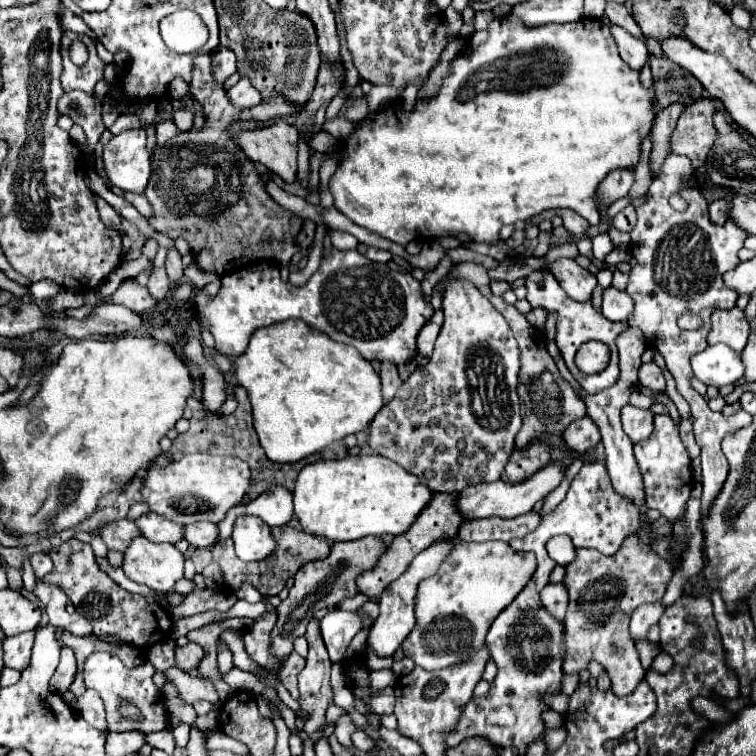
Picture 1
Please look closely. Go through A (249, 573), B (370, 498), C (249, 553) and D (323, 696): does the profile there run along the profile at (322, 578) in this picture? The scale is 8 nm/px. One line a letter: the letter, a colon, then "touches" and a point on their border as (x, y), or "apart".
A: touches (314, 560)
B: touches (356, 539)
C: apart
D: touches (307, 625)

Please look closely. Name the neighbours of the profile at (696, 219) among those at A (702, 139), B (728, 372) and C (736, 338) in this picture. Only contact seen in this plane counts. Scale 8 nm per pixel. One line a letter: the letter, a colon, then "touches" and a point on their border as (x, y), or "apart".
A: touches (687, 157)
B: touches (692, 357)
C: touches (710, 321)

